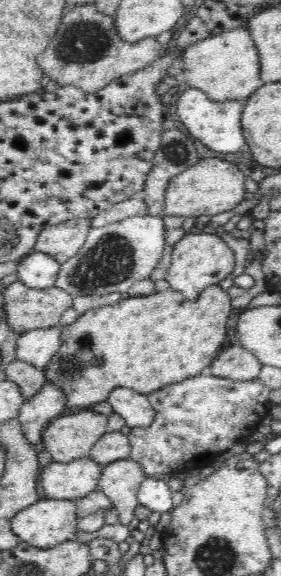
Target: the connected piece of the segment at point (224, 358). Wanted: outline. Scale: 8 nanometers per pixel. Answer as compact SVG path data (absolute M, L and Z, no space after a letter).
M239 344L238 346L232 345L217 356L206 372L220 378L243 381L259 378L262 365L254 353Z

